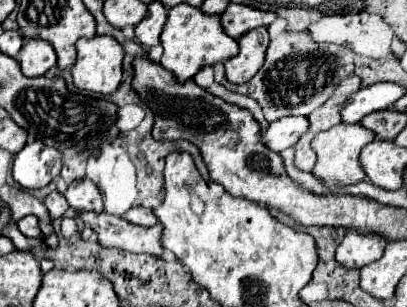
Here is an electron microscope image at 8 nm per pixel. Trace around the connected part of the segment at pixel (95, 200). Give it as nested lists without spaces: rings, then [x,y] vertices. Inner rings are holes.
[[[89,178],[69,184],[69,188],[65,190],[65,198],[67,198],[70,208],[77,212],[79,210],[91,210],[91,212],[103,210],[103,198],[101,198],[97,186]]]

